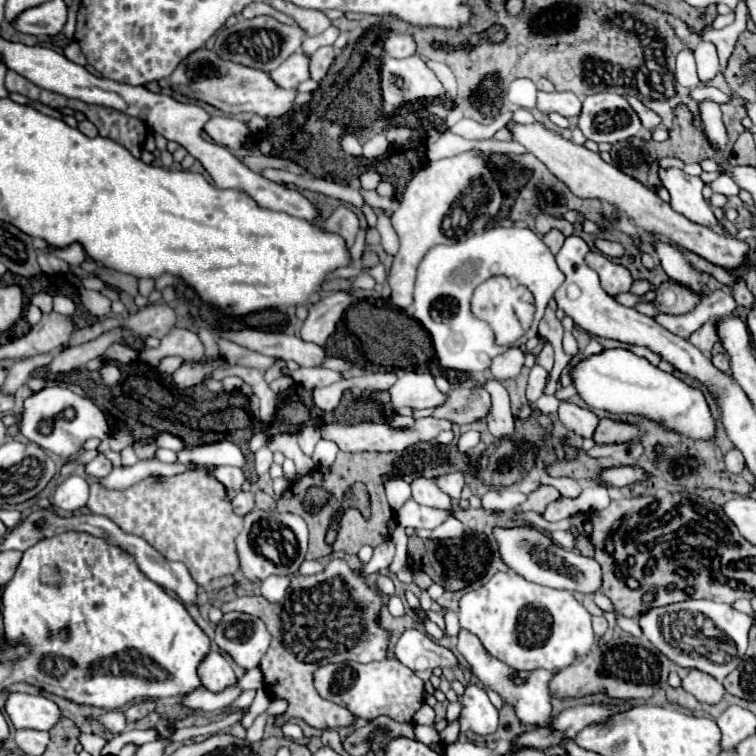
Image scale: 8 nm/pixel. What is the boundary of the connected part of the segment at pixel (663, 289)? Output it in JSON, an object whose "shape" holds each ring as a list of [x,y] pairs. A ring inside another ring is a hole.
{"shape":[[[667,281],[657,289],[653,307],[655,311],[665,315],[685,315],[691,313],[697,303],[699,297],[695,293],[689,293],[689,289],[681,289],[681,285],[673,285],[673,281]]]}

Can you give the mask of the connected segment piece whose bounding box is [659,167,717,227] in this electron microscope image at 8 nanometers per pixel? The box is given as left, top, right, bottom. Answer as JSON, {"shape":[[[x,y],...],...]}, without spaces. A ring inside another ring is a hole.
{"shape":[[[659,167],[659,179],[663,187],[669,191],[671,195],[669,203],[677,213],[707,227],[717,225],[711,207],[703,201],[701,189],[705,183],[699,177],[687,175],[683,169],[677,167]]]}

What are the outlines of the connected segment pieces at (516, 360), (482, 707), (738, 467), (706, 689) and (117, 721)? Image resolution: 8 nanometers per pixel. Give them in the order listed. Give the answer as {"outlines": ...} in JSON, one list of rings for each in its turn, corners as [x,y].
{"outlines":[[[[509,347],[505,353],[501,353],[493,359],[491,371],[497,381],[503,381],[503,379],[515,377],[523,369],[523,363],[525,363],[523,351],[519,347]]],[[[471,683],[461,697],[461,731],[475,731],[479,735],[489,735],[497,731],[497,709],[489,701],[483,687]]],[[[731,449],[727,455],[725,455],[725,465],[731,473],[741,473],[745,469],[745,459],[743,459],[743,453],[737,451],[737,449]]],[[[699,669],[689,671],[689,675],[683,679],[683,689],[691,693],[699,703],[709,703],[709,705],[719,703],[725,695],[723,683]]],[[[105,711],[105,713],[101,713],[101,715],[97,717],[97,721],[99,721],[105,729],[109,729],[113,735],[121,733],[121,731],[125,729],[125,723],[127,723],[123,711]]]]}

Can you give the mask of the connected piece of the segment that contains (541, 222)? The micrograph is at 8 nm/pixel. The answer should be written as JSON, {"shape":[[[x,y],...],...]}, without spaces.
{"shape":[[[539,215],[535,219],[535,229],[539,235],[549,233],[551,229],[559,229],[563,235],[569,235],[569,221],[565,219],[553,219],[551,215]]]}

